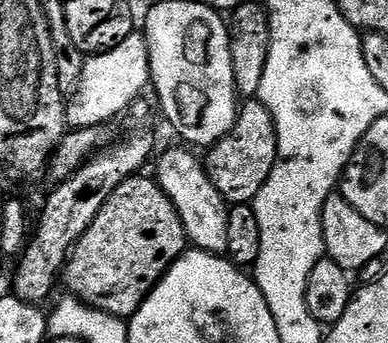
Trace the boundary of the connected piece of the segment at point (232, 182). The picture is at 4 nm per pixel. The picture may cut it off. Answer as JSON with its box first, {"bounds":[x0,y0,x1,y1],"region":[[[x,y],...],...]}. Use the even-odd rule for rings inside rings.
{"bounds":[206,97,278,204],"region":[[[248,97],[239,104],[236,124],[230,133],[213,147],[207,148],[206,170],[218,193],[222,193],[225,203],[251,204],[258,197],[262,185],[266,185],[266,177],[270,177],[276,164],[277,153],[278,137],[270,109],[262,105],[259,97]]]}

